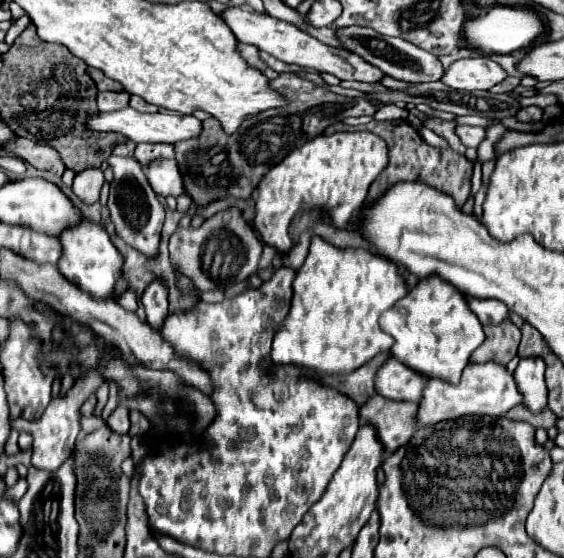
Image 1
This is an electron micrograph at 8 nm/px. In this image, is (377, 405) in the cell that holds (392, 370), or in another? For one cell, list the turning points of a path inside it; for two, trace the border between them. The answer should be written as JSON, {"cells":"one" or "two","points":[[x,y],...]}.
{"cells":"two","points":[[377,393],[381,394],[382,396],[385,396],[386,398],[389,398],[390,400],[395,400],[398,402],[410,401],[419,403]]}

